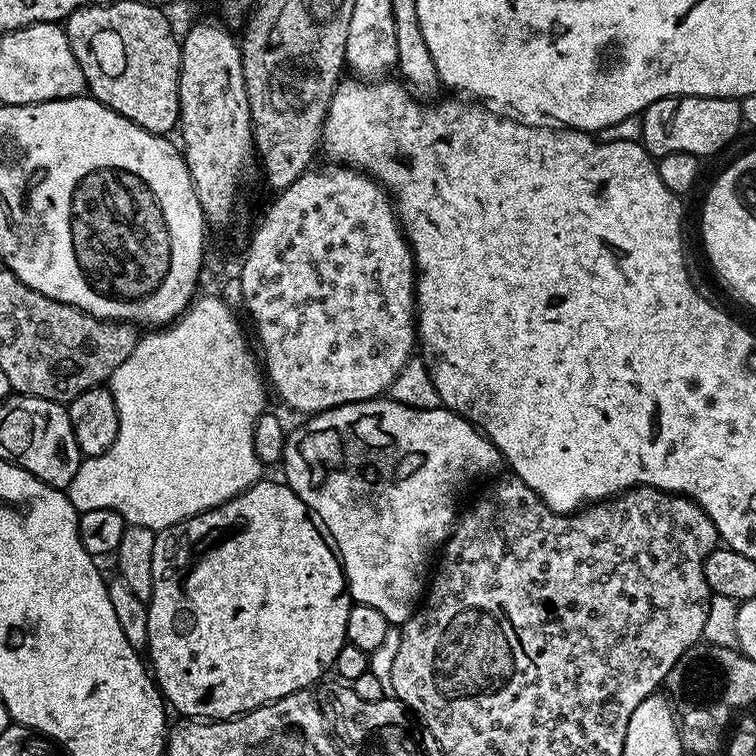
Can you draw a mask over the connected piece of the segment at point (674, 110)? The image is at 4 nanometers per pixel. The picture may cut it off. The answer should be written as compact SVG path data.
M671 96L656 100L642 114L640 140L649 156L685 152L701 158L724 148L742 129L740 100L723 96Z

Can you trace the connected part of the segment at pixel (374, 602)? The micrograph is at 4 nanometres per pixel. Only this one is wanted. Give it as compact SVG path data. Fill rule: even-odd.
M377 398L343 404L325 412L309 415L305 420L308 420L305 424L300 424L296 429L288 432L288 441L282 461L285 476L283 479L288 487L294 490L294 494L298 494L298 498L302 498L302 502L306 502L306 506L312 511L313 516L326 529L327 535L340 557L349 597L355 603L374 606L374 610L378 610L378 614L382 614L382 618L386 618L389 625L403 626L416 613L418 605L423 601L426 589L430 584L430 569L434 564L434 553L448 539L458 519L456 491L459 490L460 483L463 480L472 480L476 475L484 476L487 472L494 471L499 464L502 464L500 451L469 420L464 420L458 413L450 412L443 406L422 410L399 404L397 400L391 398Z

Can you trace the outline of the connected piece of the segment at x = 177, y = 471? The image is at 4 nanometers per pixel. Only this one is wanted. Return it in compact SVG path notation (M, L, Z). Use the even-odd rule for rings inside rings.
M201 295L199 298L193 299L192 303L188 306L188 311L185 312L179 320L167 325L167 327L165 327L163 330L149 331L152 332L149 334L149 336L141 335L139 339L137 339L134 350L130 354L130 358L126 358L126 362L122 362L122 366L118 366L118 370L114 370L114 374L112 375L110 381L110 387L114 402L118 406L118 422L120 423L118 438L114 438L114 446L110 446L110 450L106 450L97 456L90 456L81 459L78 470L74 474L72 481L68 483L66 489L70 502L74 507L76 507L77 512L81 513L85 512L86 510L114 510L118 514L122 514L125 525L137 524L138 526L146 526L147 528L153 530L159 530L161 528L169 528L170 526L174 526L178 522L185 520L188 516L197 516L199 512L205 512L208 508L216 508L218 505L224 504L228 500L233 500L236 495L238 495L240 492L244 492L251 484L257 484L262 478L262 472L260 472L262 471L262 465L260 463L260 459L258 458L258 454L254 450L254 426L258 422L258 418L261 416L261 414L266 410L266 404L264 404L264 386L266 390L266 380L262 375L262 368L258 363L257 353L256 356L254 353L252 353L252 348L250 345L248 345L248 340L246 337L244 337L244 332L242 329L240 329L240 324L238 321L236 321L236 316L234 313L232 313L231 306L228 305L226 301L219 300L219 298L216 296L202 296L203 295Z

